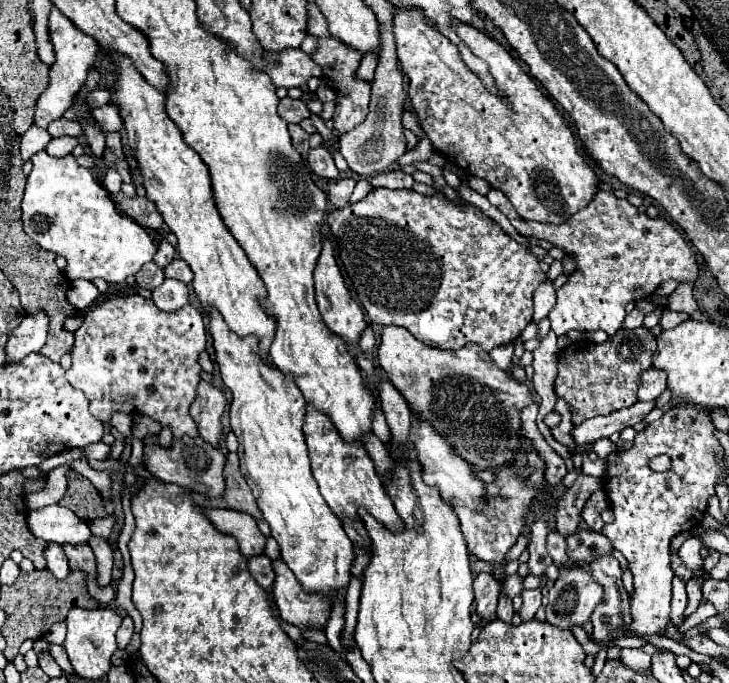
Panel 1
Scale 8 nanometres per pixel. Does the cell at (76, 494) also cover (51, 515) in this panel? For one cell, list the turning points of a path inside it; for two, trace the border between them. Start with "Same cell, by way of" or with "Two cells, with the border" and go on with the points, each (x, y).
Two cells, with the border (59, 504), (67, 509), (71, 509), (79, 519), (88, 522)

